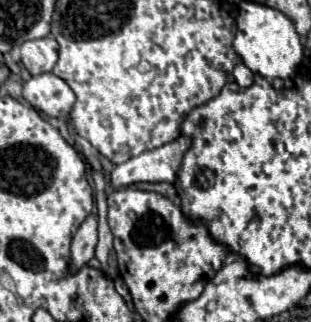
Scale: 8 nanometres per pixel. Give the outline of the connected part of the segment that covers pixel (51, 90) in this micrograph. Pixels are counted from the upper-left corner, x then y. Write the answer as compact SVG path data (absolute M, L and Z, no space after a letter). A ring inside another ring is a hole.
M46 72L24 82L24 100L52 118L66 118L76 100L72 88L58 76Z

